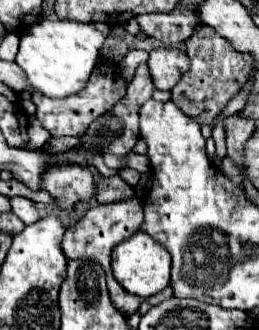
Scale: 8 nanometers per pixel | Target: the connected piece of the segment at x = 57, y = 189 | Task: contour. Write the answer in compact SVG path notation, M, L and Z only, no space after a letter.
M58 166L58 170L50 170L50 174L46 174L46 182L42 186L56 198L60 208L72 208L80 200L90 200L96 192L96 182L88 166Z

